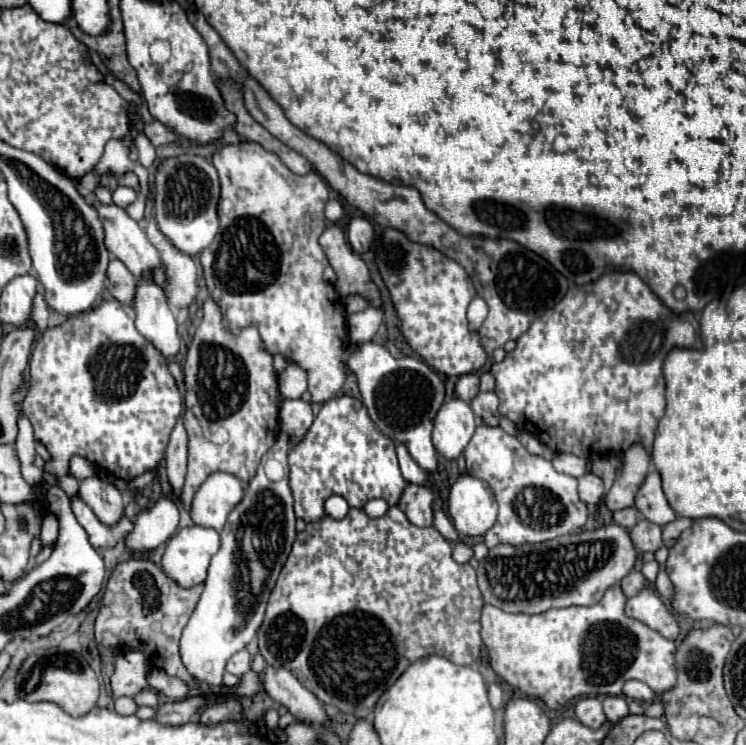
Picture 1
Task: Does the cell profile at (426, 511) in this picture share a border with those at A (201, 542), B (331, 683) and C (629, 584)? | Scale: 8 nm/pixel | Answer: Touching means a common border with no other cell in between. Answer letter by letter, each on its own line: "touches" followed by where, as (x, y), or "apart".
A: apart
B: touches (410, 520)
C: apart

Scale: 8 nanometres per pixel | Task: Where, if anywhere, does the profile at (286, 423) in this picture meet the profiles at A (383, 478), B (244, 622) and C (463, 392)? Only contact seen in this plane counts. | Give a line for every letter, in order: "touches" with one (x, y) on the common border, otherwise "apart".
A: touches (307, 430)
B: touches (287, 434)
C: apart

